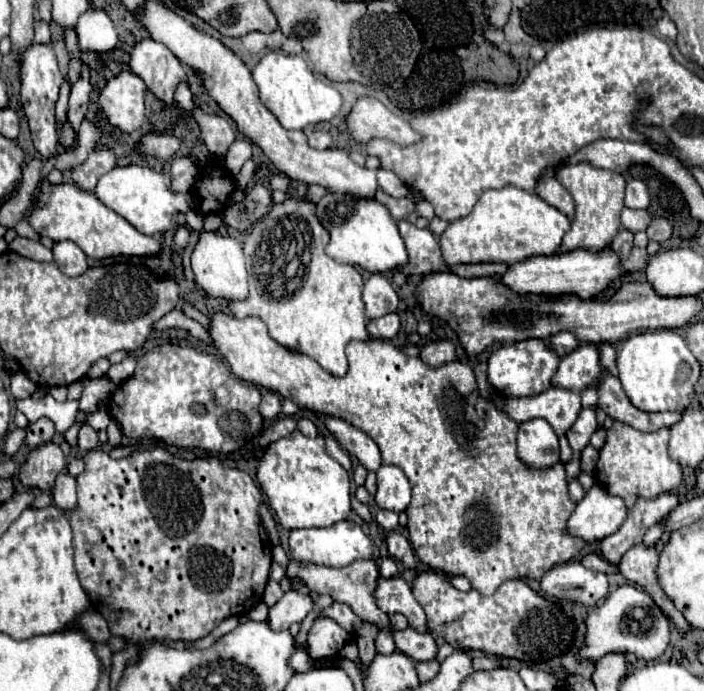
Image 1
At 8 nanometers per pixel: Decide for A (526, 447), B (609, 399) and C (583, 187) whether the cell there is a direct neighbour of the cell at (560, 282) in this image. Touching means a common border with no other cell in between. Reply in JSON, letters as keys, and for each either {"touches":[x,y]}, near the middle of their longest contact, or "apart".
{"A":"apart","B":"apart","C":{"touches":[583,248]}}

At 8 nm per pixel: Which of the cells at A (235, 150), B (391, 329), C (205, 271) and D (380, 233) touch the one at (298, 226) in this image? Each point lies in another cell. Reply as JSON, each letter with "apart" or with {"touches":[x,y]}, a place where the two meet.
{"A":"apart","B":{"touches":[367,329]},"C":{"touches":[248,274]},"D":{"touches":[328,243]}}

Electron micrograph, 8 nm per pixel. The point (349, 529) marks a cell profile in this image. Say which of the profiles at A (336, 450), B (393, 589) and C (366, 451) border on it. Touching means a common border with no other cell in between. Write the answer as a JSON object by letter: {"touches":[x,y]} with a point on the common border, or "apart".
{"A":"apart","B":"apart","C":"apart"}

